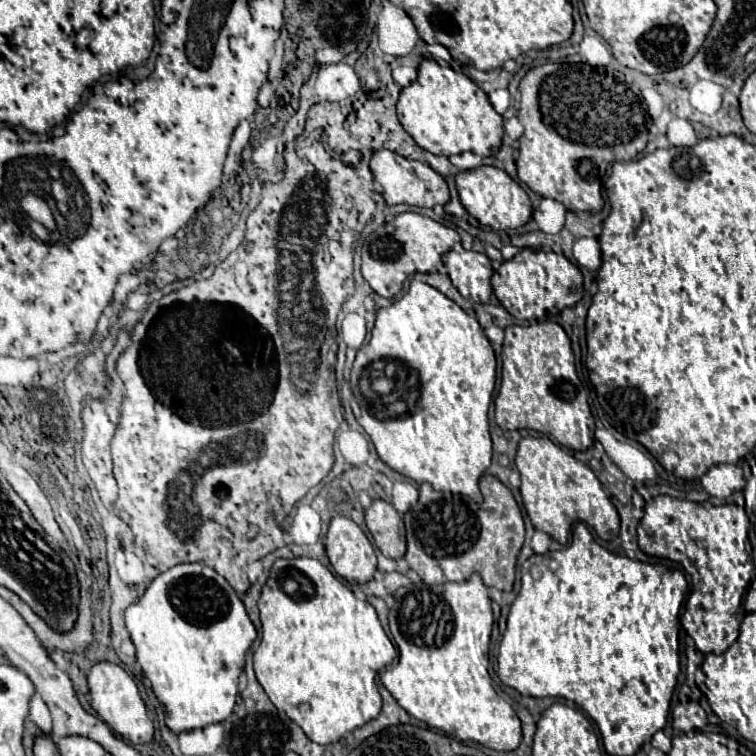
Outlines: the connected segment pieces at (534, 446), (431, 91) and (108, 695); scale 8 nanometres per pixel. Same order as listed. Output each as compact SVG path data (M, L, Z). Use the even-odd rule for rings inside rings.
M524 437L518 443L516 469L520 471L522 479L520 493L524 509L538 531L548 533L560 545L566 545L570 525L576 521L590 525L604 541L618 535L618 511L608 499L608 495L602 491L602 485L592 473L592 469L574 459L556 443L552 443L548 437Z
M424 59L418 77L400 91L398 119L406 133L434 155L458 155L472 151L480 157L496 155L502 143L502 115L494 111L488 95L464 73L440 67L434 59Z
M108 661L96 663L88 673L88 689L90 689L90 705L100 715L100 719L118 735L128 739L130 743L150 743L154 735L154 723L146 711L146 705L138 693L134 679L120 667Z

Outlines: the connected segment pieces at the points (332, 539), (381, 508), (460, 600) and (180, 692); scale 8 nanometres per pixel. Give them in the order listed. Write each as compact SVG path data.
M342 515L332 517L326 533L326 553L332 569L342 579L364 585L374 577L374 547L352 519Z
M374 499L372 505L366 509L364 513L364 521L368 531L374 537L376 547L392 559L400 559L406 553L406 539L400 531L404 531L402 519L396 513L396 509L382 501L382 499Z
M474 573L464 583L442 583L426 585L416 583L400 587L394 593L396 605L390 609L388 625L394 643L398 645L400 661L396 667L386 669L380 675L380 681L398 701L398 705L418 721L424 721L428 727L438 730L448 737L460 741L476 741L484 747L496 751L514 751L522 739L520 719L514 709L494 691L492 679L488 673L488 645L492 629L492 607L488 589L484 587L478 573Z
M182 563L160 573L138 603L126 609L126 629L136 647L136 661L152 683L152 691L164 705L166 727L172 733L200 729L222 723L232 715L238 699L238 677L242 673L244 655L256 639L256 629L246 615L244 603L228 581L212 567L202 563Z

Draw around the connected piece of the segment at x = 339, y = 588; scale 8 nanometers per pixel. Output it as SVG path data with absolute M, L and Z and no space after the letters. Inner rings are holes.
M296 557L274 561L270 577L262 587L258 609L262 621L262 641L256 649L256 677L270 701L296 725L300 725L308 739L318 745L336 743L350 731L376 719L382 707L382 699L376 689L376 673L394 661L396 649L386 637L378 615L368 601L356 599L354 593L342 585L340 579L336 579L318 559ZM302 577L308 579L314 593L306 595L304 599L294 599L284 591L282 583L286 579Z

